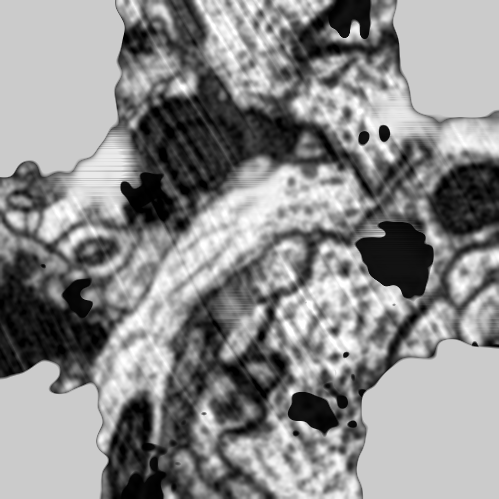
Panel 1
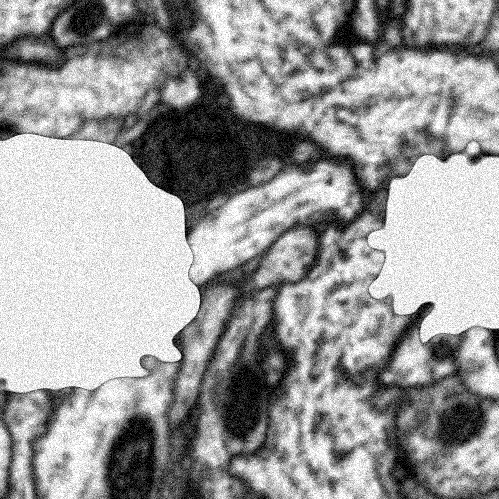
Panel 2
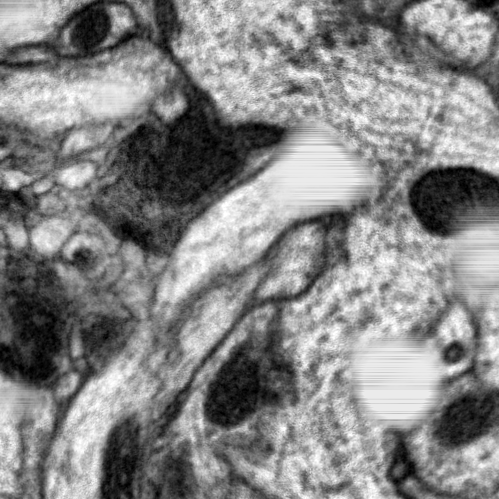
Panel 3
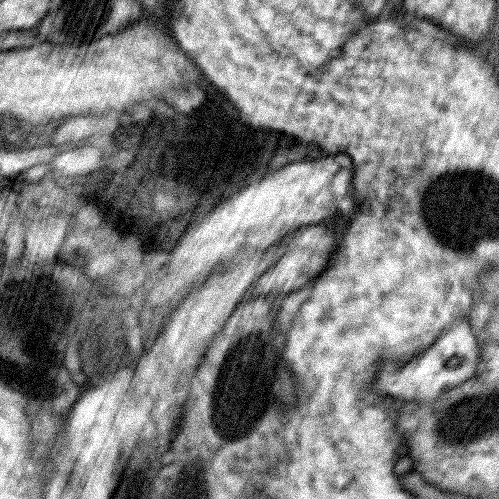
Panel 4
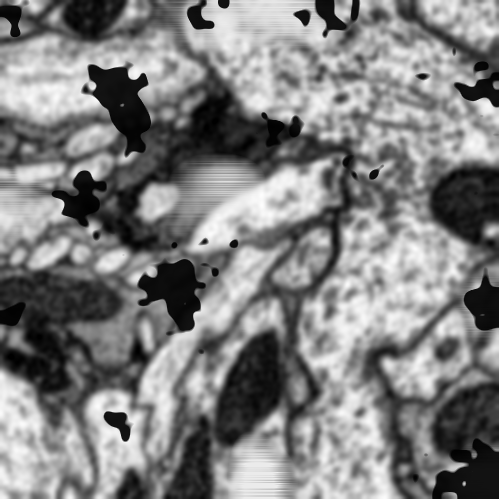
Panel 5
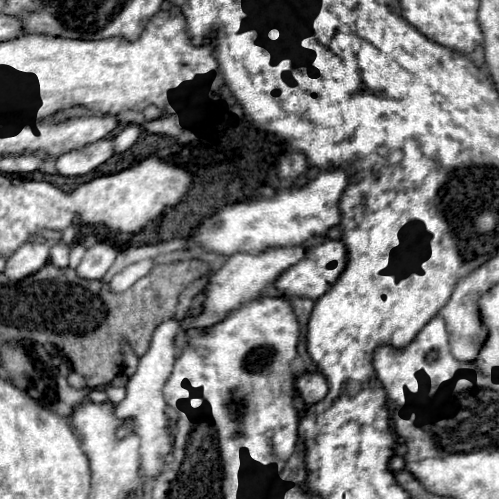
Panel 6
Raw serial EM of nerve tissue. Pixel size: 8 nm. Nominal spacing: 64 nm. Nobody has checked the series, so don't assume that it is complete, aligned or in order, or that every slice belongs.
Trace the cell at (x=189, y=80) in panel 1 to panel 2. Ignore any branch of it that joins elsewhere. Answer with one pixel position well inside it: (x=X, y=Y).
(x=181, y=93)

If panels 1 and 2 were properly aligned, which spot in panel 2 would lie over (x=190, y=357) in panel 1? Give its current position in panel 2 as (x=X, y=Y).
(x=197, y=351)

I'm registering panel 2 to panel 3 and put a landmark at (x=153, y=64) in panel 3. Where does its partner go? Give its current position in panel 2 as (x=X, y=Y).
(x=160, y=50)

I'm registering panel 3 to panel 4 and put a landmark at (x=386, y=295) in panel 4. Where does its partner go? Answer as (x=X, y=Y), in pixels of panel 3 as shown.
(x=386, y=286)

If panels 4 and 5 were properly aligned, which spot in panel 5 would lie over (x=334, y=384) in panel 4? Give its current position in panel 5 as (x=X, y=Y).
(x=338, y=379)

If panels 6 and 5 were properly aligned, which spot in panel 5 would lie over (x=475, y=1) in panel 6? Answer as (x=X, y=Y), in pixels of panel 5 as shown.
(x=495, y=3)

